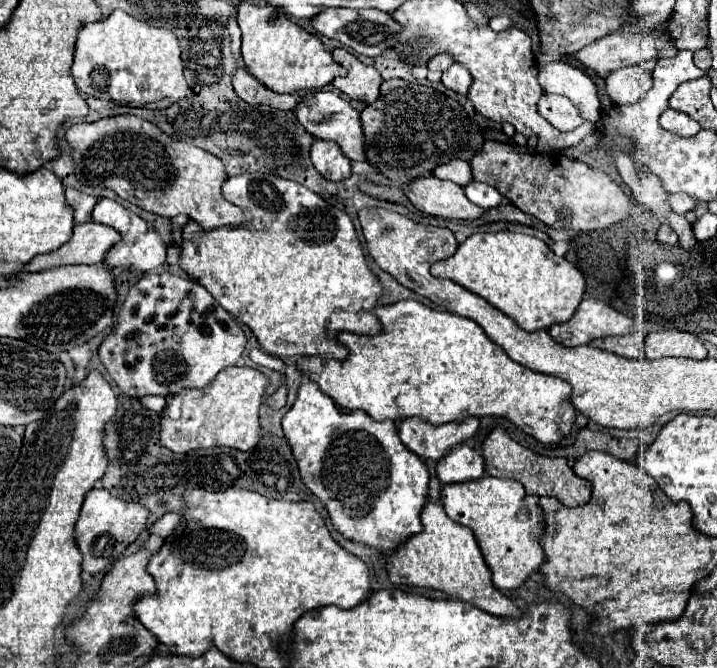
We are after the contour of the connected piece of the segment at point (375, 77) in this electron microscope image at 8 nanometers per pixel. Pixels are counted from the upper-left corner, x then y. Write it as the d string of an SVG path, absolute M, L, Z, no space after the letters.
M334 49L332 57L336 63L346 67L346 71L348 71L344 77L336 77L332 81L332 85L336 89L346 93L350 99L358 99L364 103L372 103L378 99L378 95L380 95L378 89L380 89L382 77L374 67L364 65L346 49Z

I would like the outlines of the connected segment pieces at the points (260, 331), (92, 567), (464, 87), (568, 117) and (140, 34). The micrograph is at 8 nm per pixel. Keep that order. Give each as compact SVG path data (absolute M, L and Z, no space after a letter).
M244 173L244 175L236 175L236 177L228 177L226 183L222 185L222 195L226 197L226 201L238 205L240 209L248 211L252 215L250 223L244 223L240 227L232 227L232 229L216 229L216 231L204 231L196 221L188 221L182 229L182 257L180 257L180 267L192 277L196 279L200 285L204 285L208 289L208 293L228 311L232 313L240 323L248 325L254 333L254 337L258 339L258 343L262 345L264 351L268 351L274 357L310 357L310 355L318 355L318 357L326 357L326 359L344 359L348 355L346 347L338 341L338 333L342 331L350 331L350 333L358 333L358 335L378 335L382 329L380 321L376 315L372 315L372 309L378 305L378 299L382 295L382 283L380 279L370 271L370 267L366 265L364 253L362 253L362 245L360 239L356 235L356 229L352 225L352 219L348 217L348 213L340 211L338 207L326 203L320 195L312 193L310 189L306 189L304 185L296 183L296 181L288 181L282 179L278 175L272 173Z
M94 487L86 493L80 519L76 523L76 541L84 555L82 571L84 573L106 573L114 565L116 559L122 557L122 551L138 539L138 535L148 527L150 511L144 505L122 501L114 497L104 487Z
M452 63L444 73L442 73L442 83L458 93L468 93L468 87L472 83L472 77L470 77L470 71L464 69L462 65L458 63Z
M544 93L538 101L538 111L560 131L572 131L584 122L578 107L564 95Z
M112 11L106 19L82 25L76 41L72 77L78 91L114 101L118 105L166 109L182 97L192 95L184 79L180 41L166 27L154 27L124 11Z

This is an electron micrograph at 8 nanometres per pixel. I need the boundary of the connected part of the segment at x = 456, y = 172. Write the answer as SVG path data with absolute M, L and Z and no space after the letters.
M456 159L456 161L450 161L450 163L446 163L446 165L436 167L436 169L432 171L432 175L440 177L440 179L450 179L450 181L462 185L462 187L466 187L466 185L474 179L470 165L468 165L466 161L458 161L458 159Z

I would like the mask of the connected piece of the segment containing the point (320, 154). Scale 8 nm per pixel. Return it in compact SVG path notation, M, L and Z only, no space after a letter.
M314 139L310 147L310 159L314 167L330 181L344 181L350 177L350 159L334 145L334 141L318 141Z

